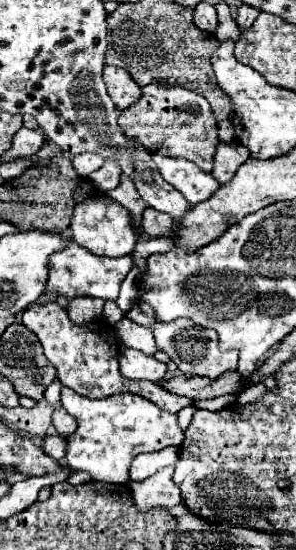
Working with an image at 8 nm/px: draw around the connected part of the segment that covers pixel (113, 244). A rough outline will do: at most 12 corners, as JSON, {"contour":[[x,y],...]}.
{"contour":[[101,193],[75,205],[69,231],[95,255],[137,243],[129,211]]}

